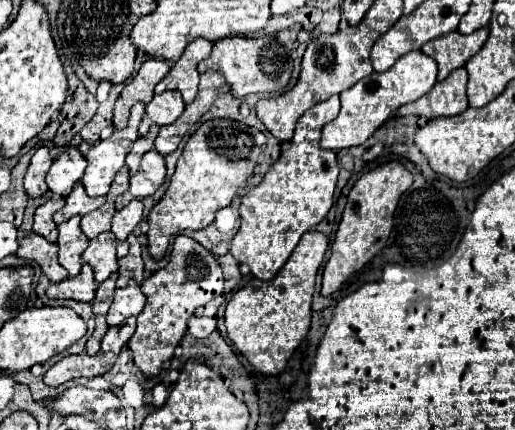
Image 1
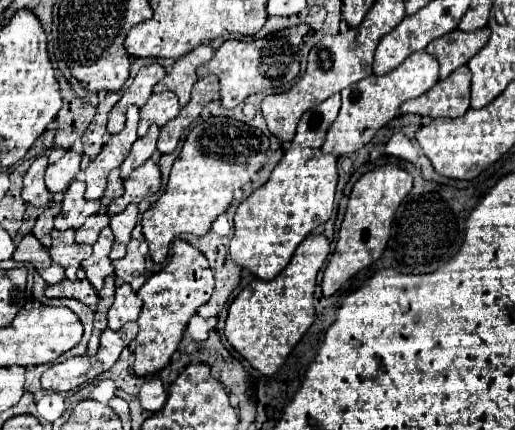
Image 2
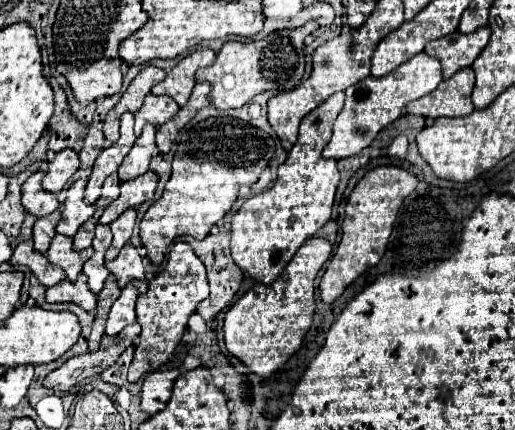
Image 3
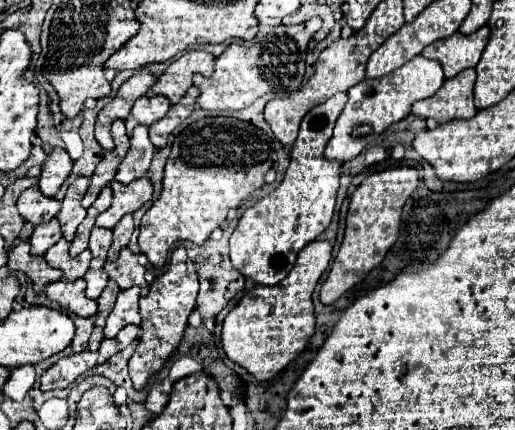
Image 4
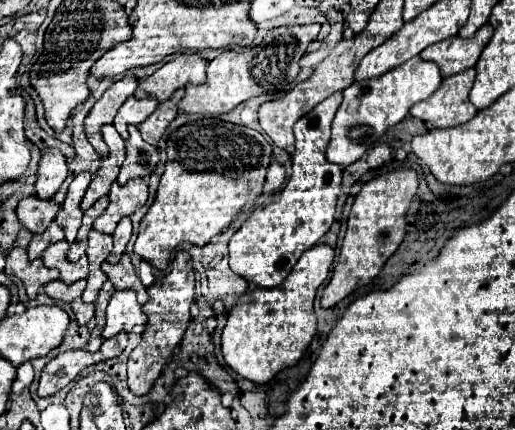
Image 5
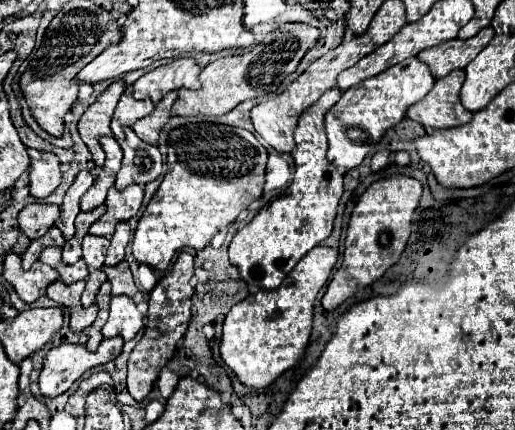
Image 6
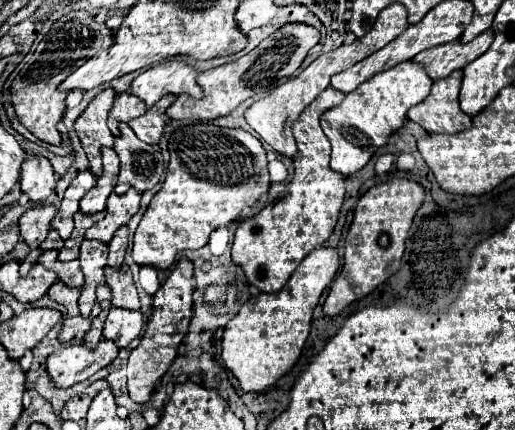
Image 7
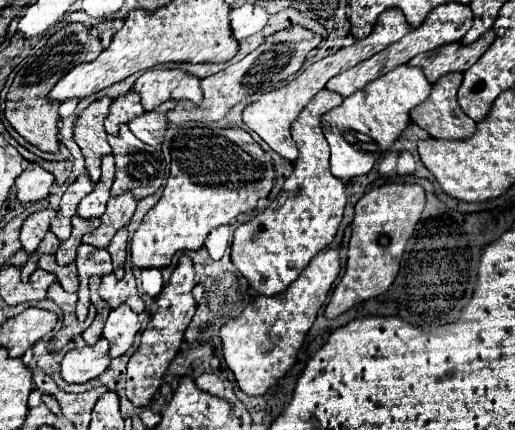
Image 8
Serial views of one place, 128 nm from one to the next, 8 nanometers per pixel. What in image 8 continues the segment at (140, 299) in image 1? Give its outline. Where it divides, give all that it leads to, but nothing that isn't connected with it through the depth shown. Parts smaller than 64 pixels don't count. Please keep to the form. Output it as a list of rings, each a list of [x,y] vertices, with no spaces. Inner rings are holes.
[[[122,304],[116,310],[112,310],[104,326],[104,338],[110,342],[108,354],[118,358],[124,352],[128,352],[138,332],[140,332],[140,318],[128,308],[128,304]]]

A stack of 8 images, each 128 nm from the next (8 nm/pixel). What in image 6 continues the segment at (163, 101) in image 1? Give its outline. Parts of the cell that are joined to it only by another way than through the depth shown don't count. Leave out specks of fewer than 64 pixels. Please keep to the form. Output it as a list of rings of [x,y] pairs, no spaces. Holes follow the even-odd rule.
[[[130,92],[122,94],[110,125],[113,136],[117,140],[124,139],[125,134],[122,126],[132,126],[136,120],[148,116],[152,110],[154,110],[152,100],[148,100],[148,98],[146,100],[136,100],[136,98],[132,98]]]

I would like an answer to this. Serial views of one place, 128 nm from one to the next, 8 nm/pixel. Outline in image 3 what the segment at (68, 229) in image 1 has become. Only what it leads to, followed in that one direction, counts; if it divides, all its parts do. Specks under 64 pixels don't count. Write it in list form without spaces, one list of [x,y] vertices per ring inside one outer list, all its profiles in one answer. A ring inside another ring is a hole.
[[[56,234],[56,236],[52,238],[52,244],[50,244],[48,252],[46,252],[46,258],[48,258],[54,266],[64,268],[66,278],[72,282],[72,280],[76,280],[76,276],[82,272],[82,266],[84,266],[84,262],[92,256],[92,252],[94,252],[92,248],[86,248],[86,250],[76,252],[76,250],[72,248],[72,238],[62,236],[62,234]]]

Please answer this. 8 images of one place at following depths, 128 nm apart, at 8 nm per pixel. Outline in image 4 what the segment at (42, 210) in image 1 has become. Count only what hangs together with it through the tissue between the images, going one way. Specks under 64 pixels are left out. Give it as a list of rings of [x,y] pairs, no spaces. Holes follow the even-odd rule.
[[[52,218],[50,222],[46,224],[40,224],[34,228],[34,234],[30,238],[30,250],[34,256],[42,256],[46,254],[46,250],[50,246],[54,246],[58,240],[62,238],[62,232],[60,232],[60,224],[56,218]]]

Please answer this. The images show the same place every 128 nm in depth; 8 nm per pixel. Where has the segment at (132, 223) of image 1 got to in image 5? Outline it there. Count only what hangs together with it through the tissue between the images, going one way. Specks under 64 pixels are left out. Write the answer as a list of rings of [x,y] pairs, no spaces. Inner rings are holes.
[[[126,216],[124,220],[120,220],[120,224],[116,226],[116,232],[114,232],[112,236],[114,236],[114,248],[112,248],[112,252],[108,254],[106,262],[110,262],[110,264],[118,264],[120,256],[122,256],[124,250],[126,250],[126,244],[128,244],[130,236],[132,236],[132,222],[130,222],[128,216]]]

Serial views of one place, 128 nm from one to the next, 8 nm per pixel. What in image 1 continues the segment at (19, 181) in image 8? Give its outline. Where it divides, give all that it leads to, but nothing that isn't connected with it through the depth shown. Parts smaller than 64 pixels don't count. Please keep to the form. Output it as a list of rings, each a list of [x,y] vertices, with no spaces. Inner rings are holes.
[[[66,146],[58,160],[46,172],[46,184],[54,194],[68,196],[72,186],[82,178],[86,170],[86,158],[80,154],[78,148]]]

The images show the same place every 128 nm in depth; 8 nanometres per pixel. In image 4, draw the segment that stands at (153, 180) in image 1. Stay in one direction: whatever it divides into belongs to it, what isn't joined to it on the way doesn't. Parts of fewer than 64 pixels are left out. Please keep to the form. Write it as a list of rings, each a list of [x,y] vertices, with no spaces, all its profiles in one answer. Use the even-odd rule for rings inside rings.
[[[138,178],[126,186],[118,184],[114,180],[110,184],[110,188],[112,188],[112,196],[114,196],[112,206],[96,218],[96,226],[108,228],[108,230],[112,230],[124,214],[136,212],[152,198],[152,182],[148,178]]]

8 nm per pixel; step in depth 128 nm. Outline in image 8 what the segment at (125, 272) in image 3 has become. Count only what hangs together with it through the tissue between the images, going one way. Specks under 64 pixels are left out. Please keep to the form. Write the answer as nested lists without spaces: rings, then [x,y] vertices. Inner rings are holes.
[[[126,268],[126,276],[118,280],[114,274],[102,278],[98,294],[110,304],[110,308],[118,308],[120,304],[128,304],[136,314],[144,310],[144,302],[136,290],[136,280],[130,268]]]

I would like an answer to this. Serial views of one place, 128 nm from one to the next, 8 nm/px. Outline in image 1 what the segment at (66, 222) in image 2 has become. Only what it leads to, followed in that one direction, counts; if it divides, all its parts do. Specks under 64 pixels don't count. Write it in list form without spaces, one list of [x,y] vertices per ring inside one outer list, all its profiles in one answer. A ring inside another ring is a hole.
[[[76,182],[74,188],[72,188],[72,192],[66,196],[64,208],[56,212],[54,220],[56,220],[56,224],[62,224],[62,222],[70,220],[72,216],[86,216],[88,212],[100,208],[102,204],[104,204],[104,196],[90,198],[90,196],[84,192],[82,182]]]

